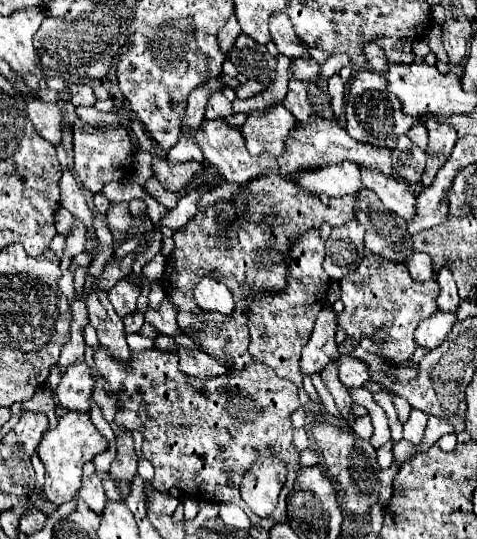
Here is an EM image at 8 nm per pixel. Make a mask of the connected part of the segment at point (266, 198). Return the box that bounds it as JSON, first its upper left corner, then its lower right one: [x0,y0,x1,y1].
[161,175,357,371]

